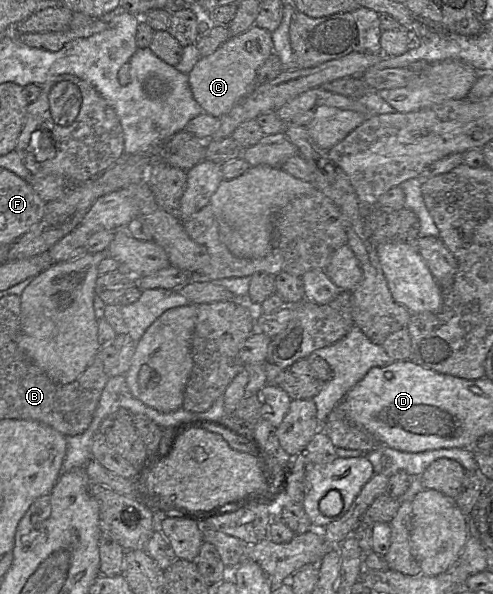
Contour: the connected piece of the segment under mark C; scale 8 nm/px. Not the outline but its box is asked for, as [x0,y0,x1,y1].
[188,25,272,118]

